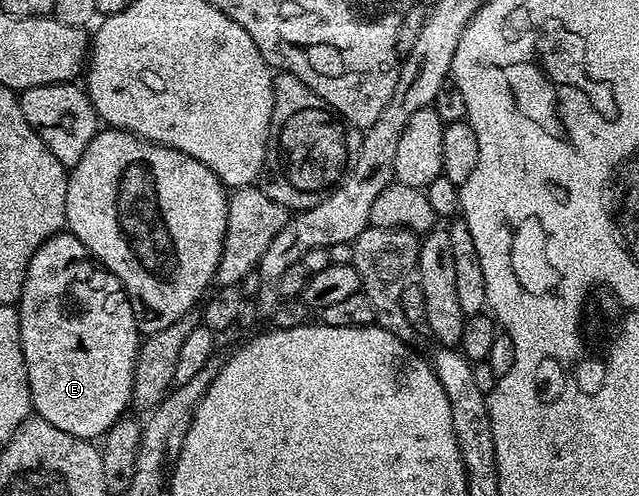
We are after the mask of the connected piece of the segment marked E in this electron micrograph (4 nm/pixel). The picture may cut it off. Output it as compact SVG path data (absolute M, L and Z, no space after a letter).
M70 233L52 235L36 250L34 257L30 257L18 310L22 357L26 361L33 412L62 429L62 433L89 441L99 440L129 410L136 352L142 342L136 314L118 277L96 262L78 237Z

